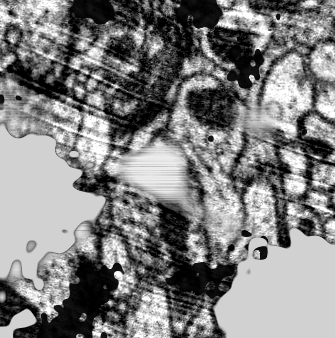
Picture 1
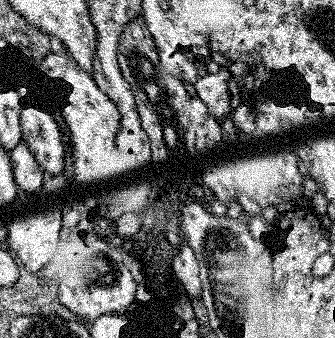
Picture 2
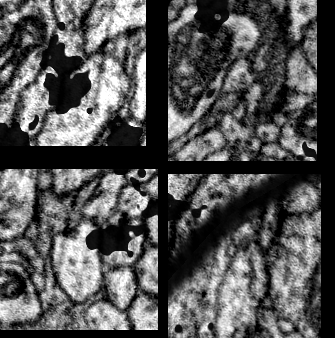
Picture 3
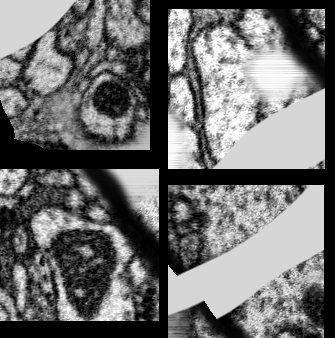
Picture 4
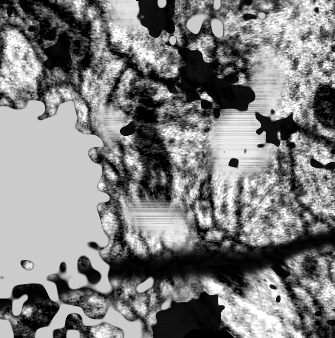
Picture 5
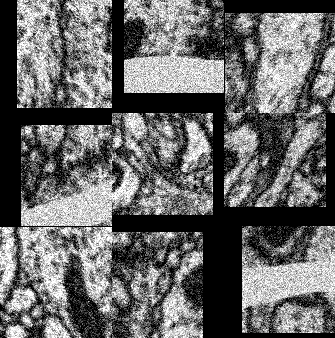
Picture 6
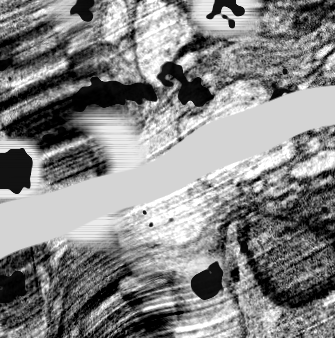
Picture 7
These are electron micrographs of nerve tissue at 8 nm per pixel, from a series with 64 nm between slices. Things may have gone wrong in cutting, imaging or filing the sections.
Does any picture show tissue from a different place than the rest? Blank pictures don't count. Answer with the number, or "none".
7

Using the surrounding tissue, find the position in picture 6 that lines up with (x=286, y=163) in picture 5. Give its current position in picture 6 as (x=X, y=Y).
(x=64, y=27)

